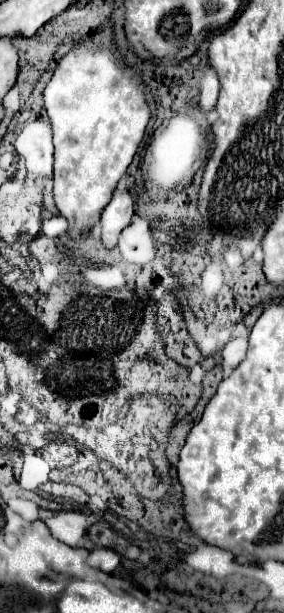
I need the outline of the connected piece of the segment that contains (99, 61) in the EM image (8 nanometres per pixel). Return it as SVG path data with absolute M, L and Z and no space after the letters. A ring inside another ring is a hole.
M80 40L74 48L58 62L52 80L44 90L46 112L54 130L54 202L60 214L68 220L68 236L78 240L80 236L88 234L92 222L102 212L102 244L106 250L112 250L118 242L120 232L130 224L134 214L134 200L126 188L114 192L116 184L124 176L126 168L130 166L138 144L144 138L146 124L150 120L150 108L144 100L144 86L136 72L104 48L98 40Z

